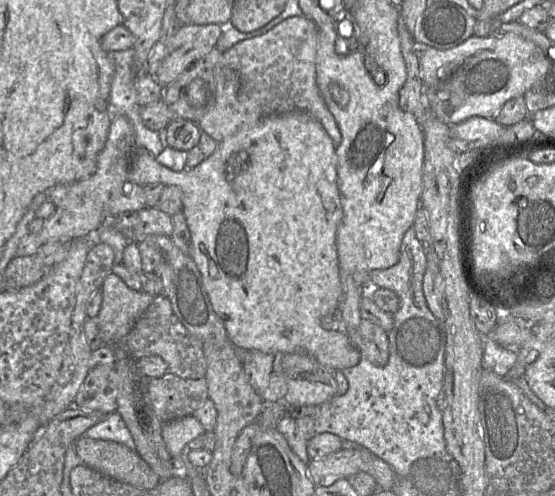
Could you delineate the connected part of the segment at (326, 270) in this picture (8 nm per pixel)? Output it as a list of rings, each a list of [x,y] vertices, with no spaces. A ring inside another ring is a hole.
[[[302,111],[276,114],[265,117],[254,126],[241,130],[217,144],[217,148],[207,159],[194,168],[177,172],[156,161],[154,155],[143,148],[135,151],[128,180],[141,186],[150,183],[160,183],[168,186],[177,186],[182,192],[183,213],[191,234],[193,252],[192,258],[199,269],[204,287],[208,293],[215,312],[221,317],[232,343],[249,351],[264,353],[292,353],[306,350],[322,365],[338,370],[356,366],[361,353],[351,342],[345,331],[325,330],[321,326],[321,319],[327,314],[335,314],[339,310],[343,289],[340,282],[340,266],[337,251],[337,231],[343,217],[343,208],[337,185],[337,157],[336,145],[328,135],[322,124]]]

